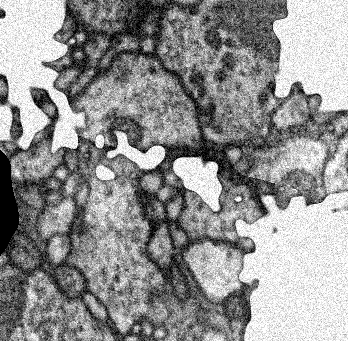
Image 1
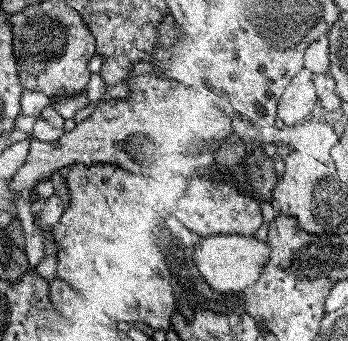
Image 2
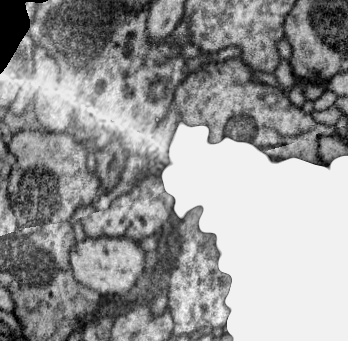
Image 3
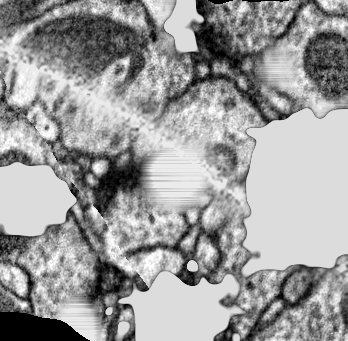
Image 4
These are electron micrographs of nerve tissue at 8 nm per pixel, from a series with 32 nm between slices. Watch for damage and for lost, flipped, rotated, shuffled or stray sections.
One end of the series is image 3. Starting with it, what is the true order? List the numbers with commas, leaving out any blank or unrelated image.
3, 2, 1, 4

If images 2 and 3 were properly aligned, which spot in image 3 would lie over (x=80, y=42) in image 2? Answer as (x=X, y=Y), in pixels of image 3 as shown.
(x=297, y=26)

